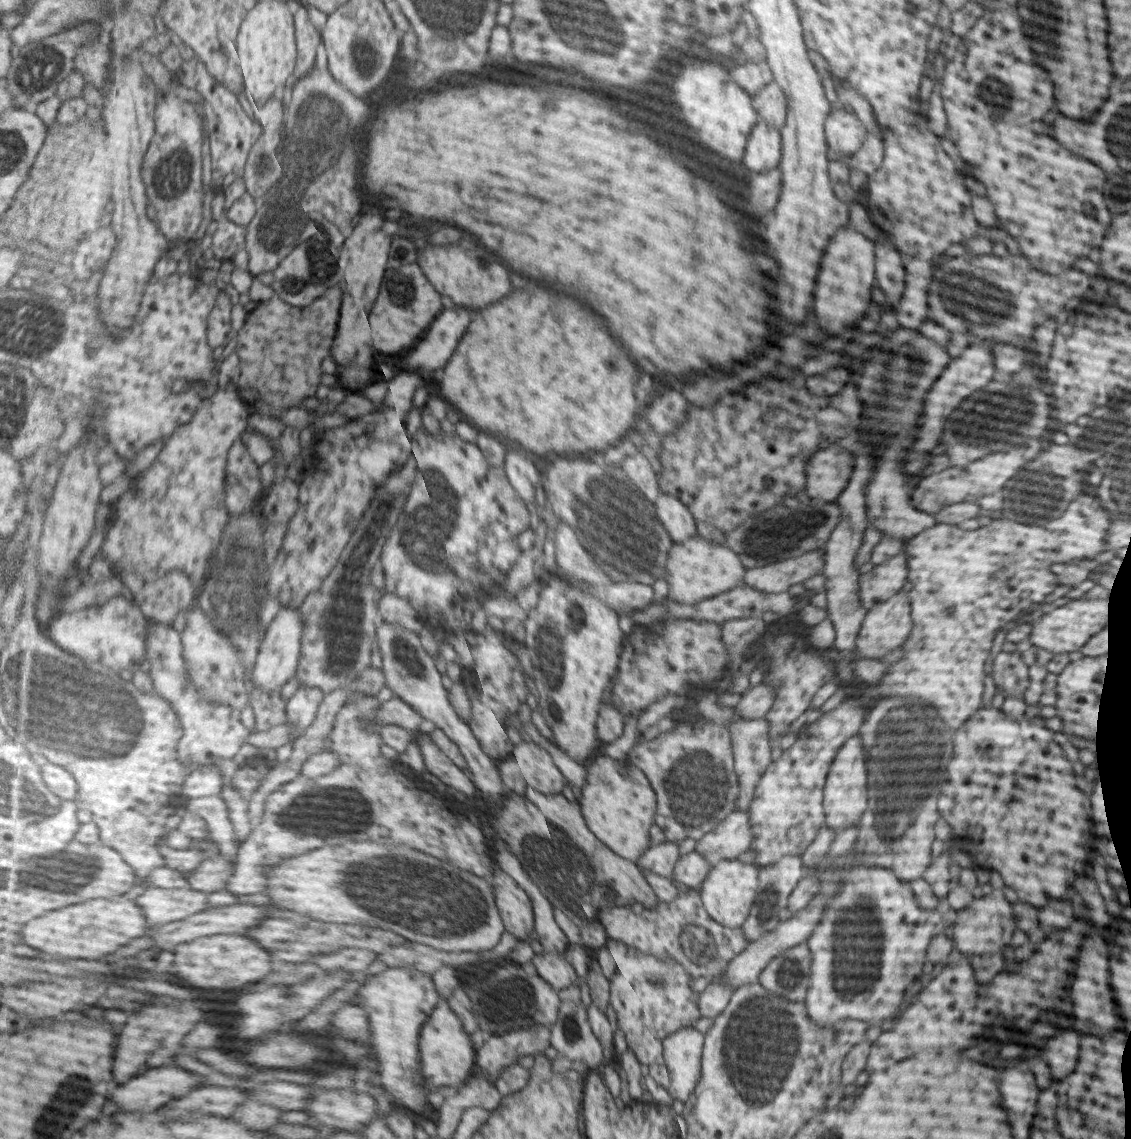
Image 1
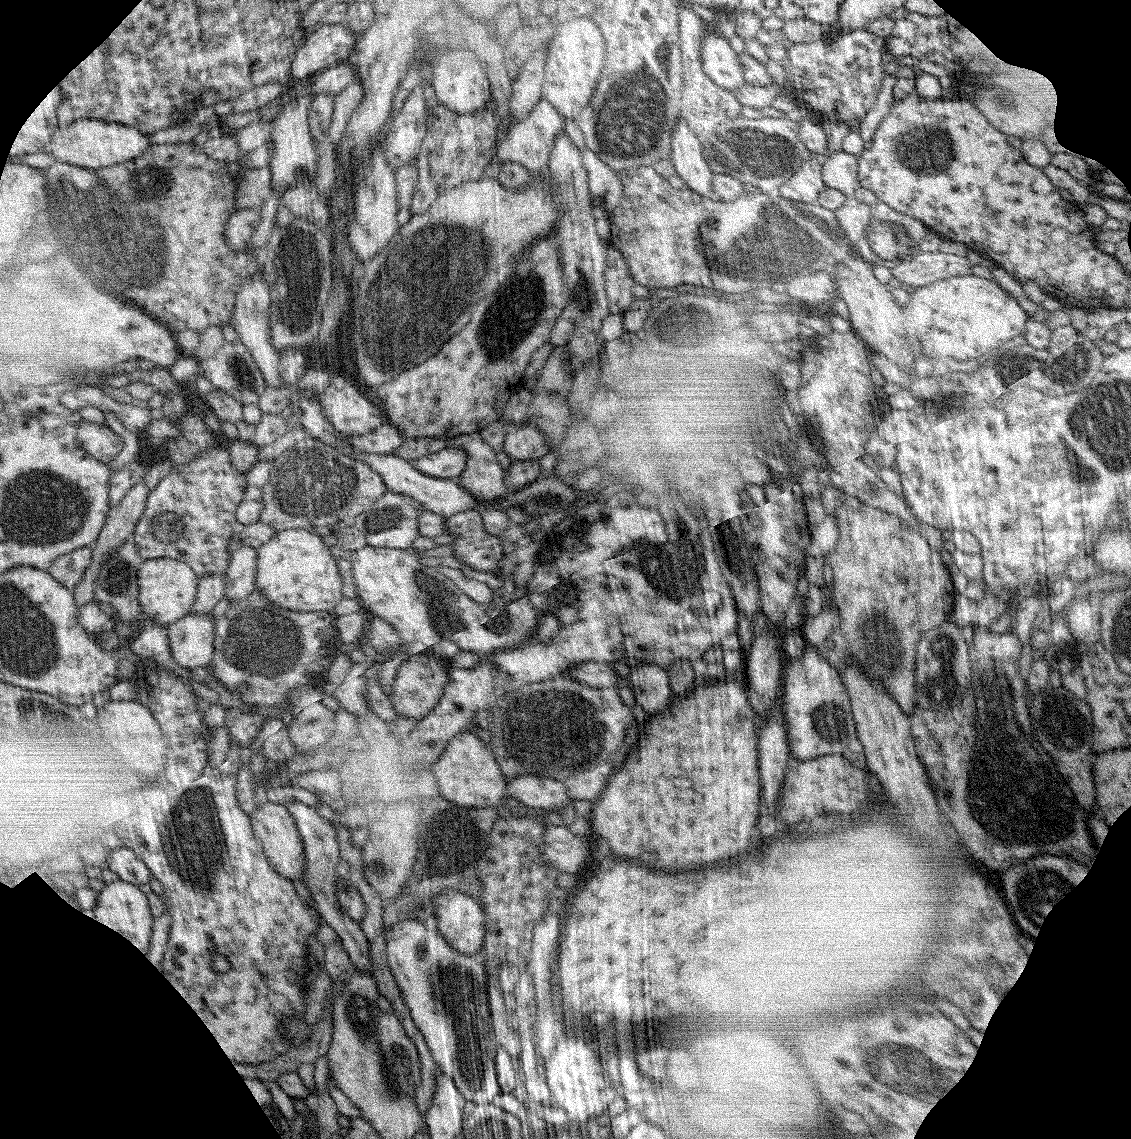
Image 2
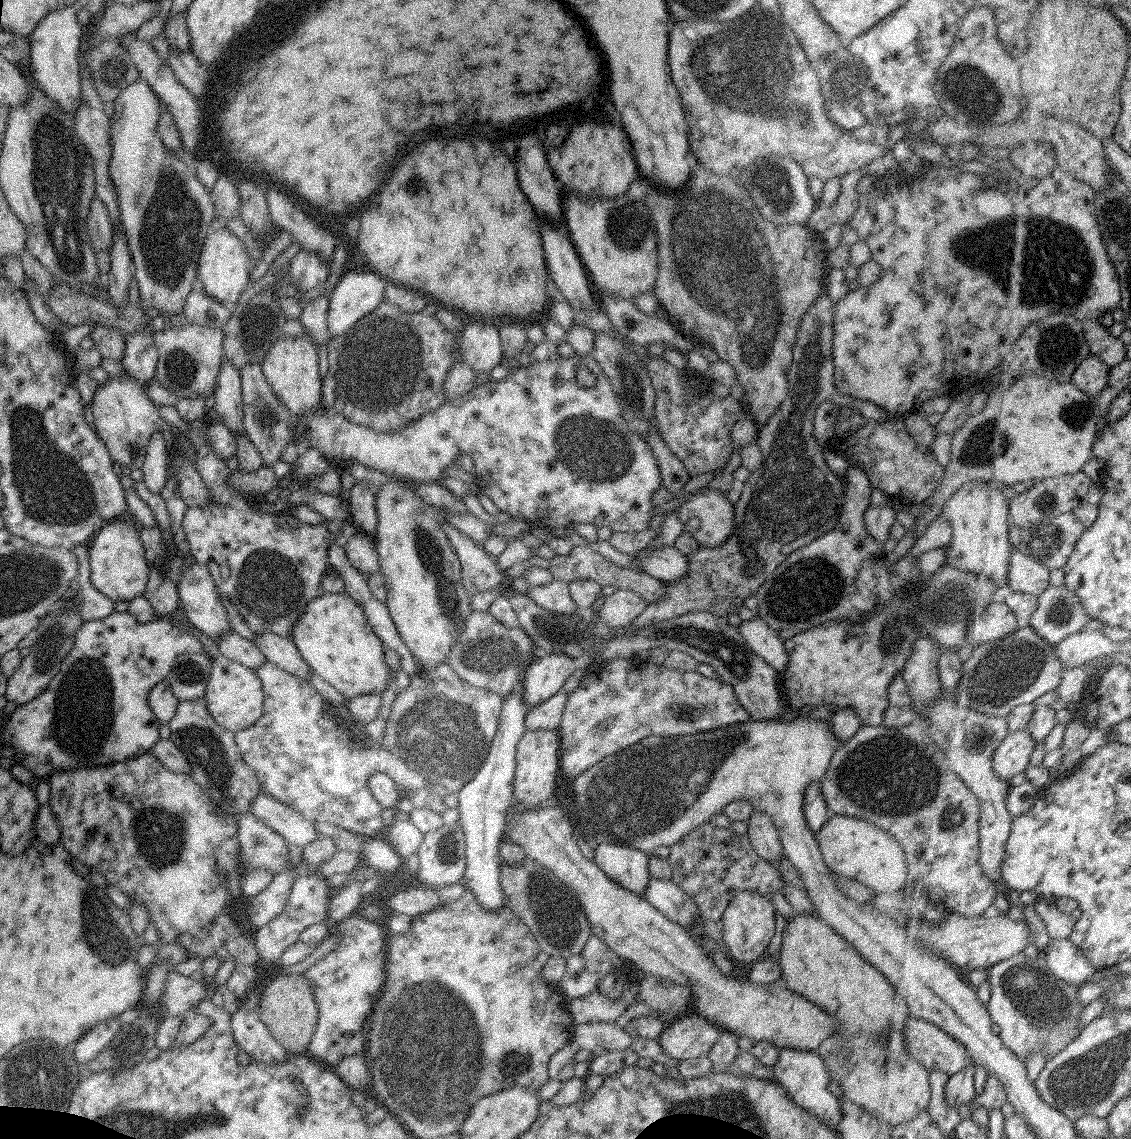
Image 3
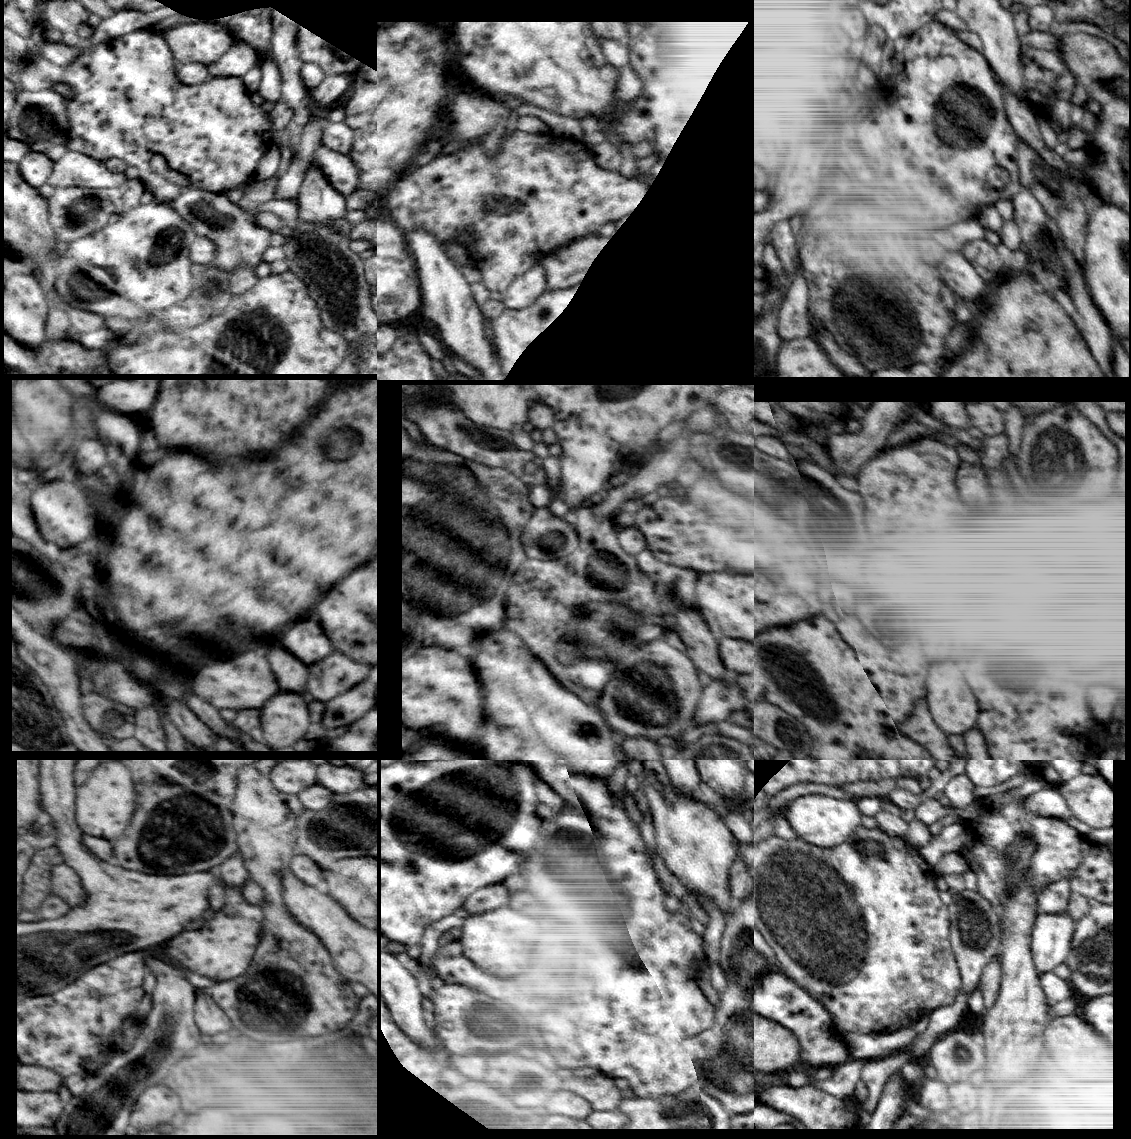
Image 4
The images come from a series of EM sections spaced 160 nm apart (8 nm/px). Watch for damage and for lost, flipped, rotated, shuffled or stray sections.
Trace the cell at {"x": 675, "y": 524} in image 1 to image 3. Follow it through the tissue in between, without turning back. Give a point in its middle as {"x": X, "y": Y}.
{"x": 355, "y": 295}

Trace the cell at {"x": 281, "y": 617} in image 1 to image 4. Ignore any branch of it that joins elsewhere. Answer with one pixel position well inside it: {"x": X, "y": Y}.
{"x": 980, "y": 13}

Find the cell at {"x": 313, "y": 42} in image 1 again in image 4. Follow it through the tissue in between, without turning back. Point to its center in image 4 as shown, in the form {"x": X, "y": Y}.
{"x": 738, "y": 657}

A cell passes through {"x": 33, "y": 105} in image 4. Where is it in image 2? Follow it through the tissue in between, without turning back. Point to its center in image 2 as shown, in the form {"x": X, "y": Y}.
{"x": 839, "y": 172}

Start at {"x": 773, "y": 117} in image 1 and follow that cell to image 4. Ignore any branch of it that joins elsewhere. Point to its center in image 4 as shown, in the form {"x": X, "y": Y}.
{"x": 329, "y": 677}

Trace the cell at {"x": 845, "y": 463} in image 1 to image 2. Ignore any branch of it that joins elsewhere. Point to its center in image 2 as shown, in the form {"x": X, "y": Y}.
{"x": 460, "y": 920}

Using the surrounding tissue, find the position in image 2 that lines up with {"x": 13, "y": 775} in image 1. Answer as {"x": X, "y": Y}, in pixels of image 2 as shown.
{"x": 746, "y": 165}

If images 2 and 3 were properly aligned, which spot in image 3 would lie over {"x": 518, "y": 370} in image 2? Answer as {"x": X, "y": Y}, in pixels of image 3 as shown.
{"x": 653, "y": 670}

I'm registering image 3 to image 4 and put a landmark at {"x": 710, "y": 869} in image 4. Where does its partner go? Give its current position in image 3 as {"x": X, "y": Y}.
{"x": 116, "y": 374}

